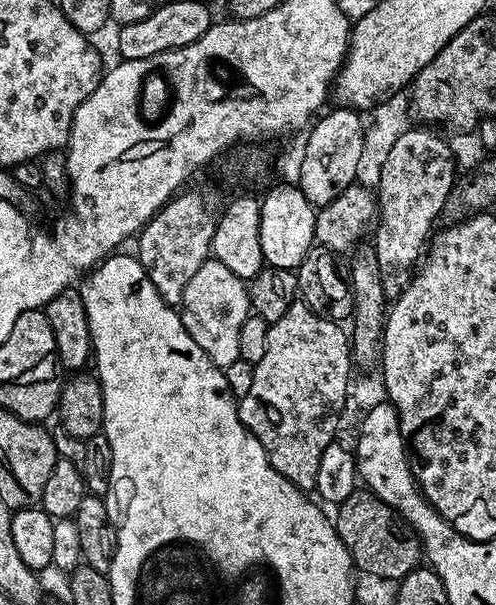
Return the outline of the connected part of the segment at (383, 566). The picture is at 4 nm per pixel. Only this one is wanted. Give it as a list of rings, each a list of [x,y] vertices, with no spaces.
[[[351,489],[348,497],[337,503],[336,510],[338,515],[332,518],[334,530],[338,533],[338,539],[348,548],[350,559],[361,573],[400,580],[419,569],[424,555],[418,533],[398,511],[384,504],[384,500],[380,500],[371,490]]]

